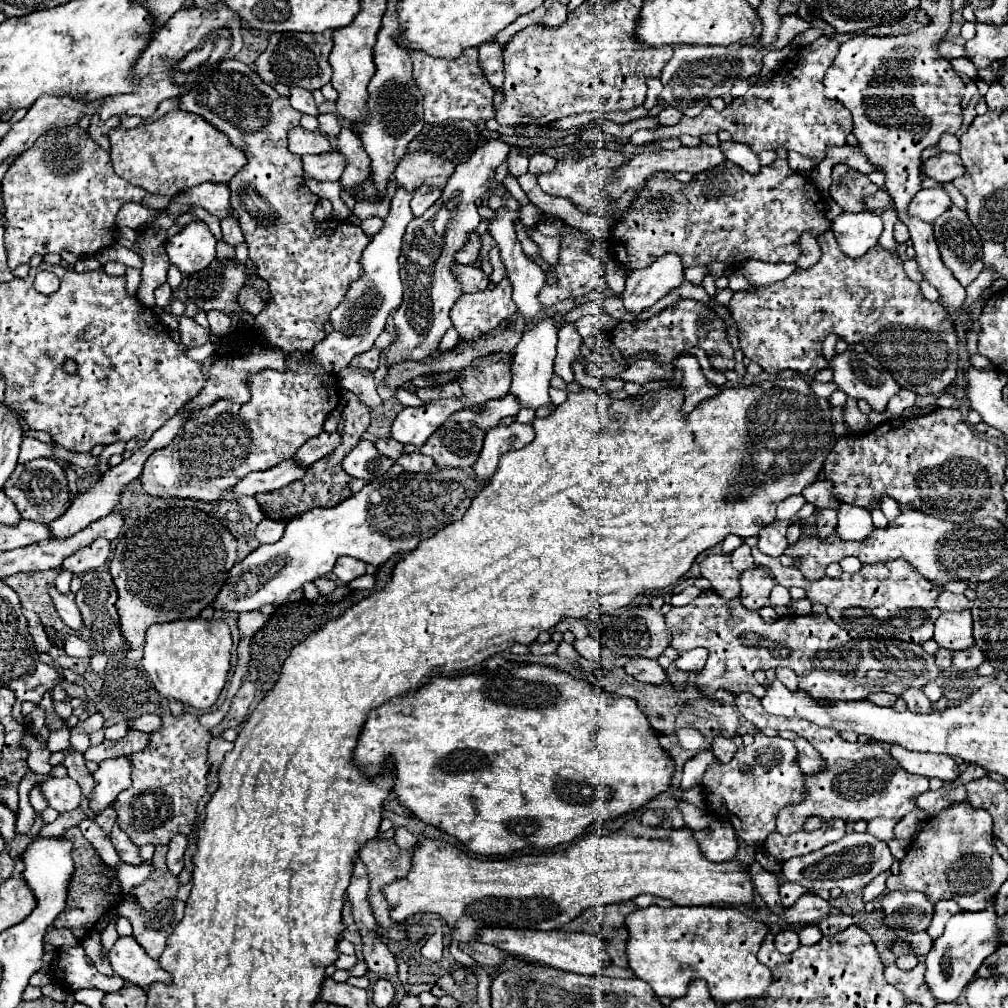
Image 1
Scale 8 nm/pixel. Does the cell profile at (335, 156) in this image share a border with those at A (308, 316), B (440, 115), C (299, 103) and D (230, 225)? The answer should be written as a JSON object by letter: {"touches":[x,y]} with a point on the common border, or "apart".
{"A":{"touches":[302,165]},"B":"apart","C":"apart","D":"apart"}

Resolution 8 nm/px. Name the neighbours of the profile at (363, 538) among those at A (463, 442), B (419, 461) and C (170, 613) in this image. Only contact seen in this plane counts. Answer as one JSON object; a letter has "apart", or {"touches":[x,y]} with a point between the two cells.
{"A":{"touches":[448,467]},"B":{"touches":[419,471]},"C":{"touches":[225,583]}}

